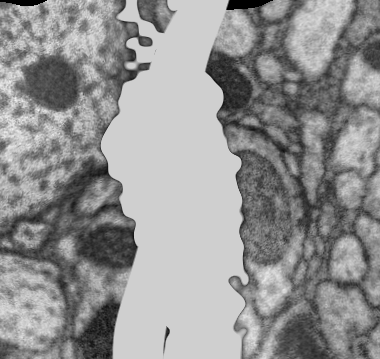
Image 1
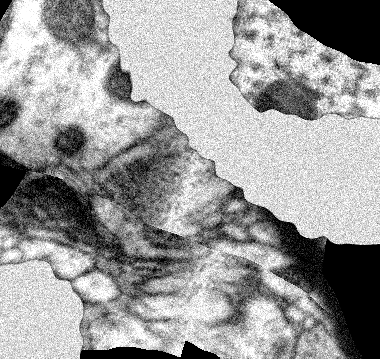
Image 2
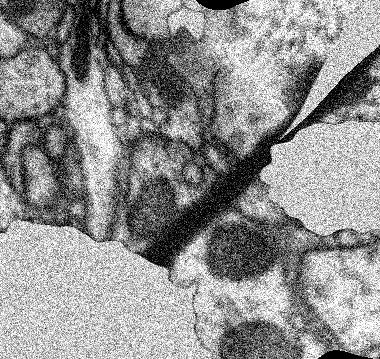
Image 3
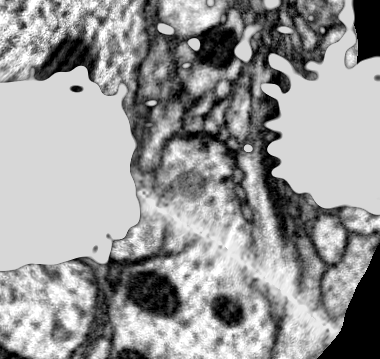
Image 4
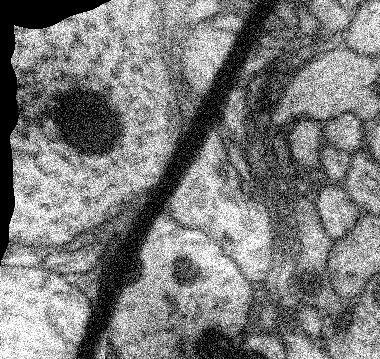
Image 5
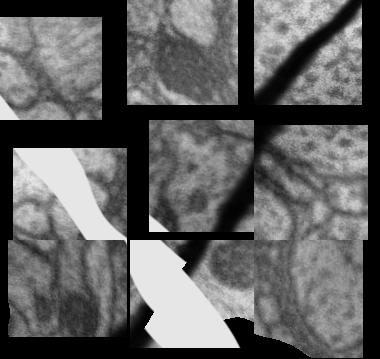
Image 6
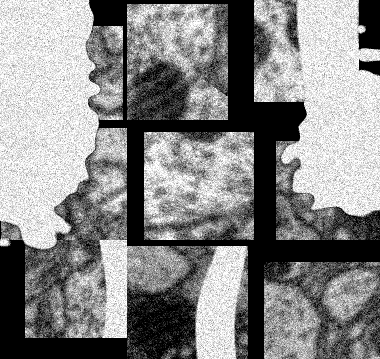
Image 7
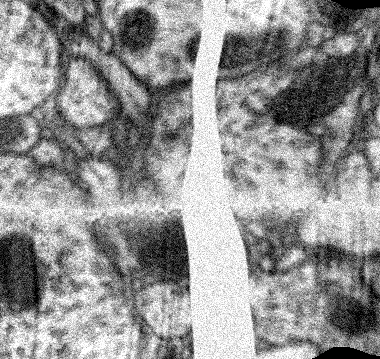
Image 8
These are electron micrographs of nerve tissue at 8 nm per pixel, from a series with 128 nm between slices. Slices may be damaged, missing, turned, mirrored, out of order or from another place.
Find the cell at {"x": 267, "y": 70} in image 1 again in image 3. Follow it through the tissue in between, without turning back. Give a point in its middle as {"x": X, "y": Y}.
{"x": 115, "y": 86}

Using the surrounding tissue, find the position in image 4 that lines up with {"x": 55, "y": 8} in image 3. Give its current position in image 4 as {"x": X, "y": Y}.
{"x": 299, "y": 10}

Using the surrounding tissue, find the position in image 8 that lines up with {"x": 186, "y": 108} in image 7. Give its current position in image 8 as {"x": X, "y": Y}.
{"x": 41, "y": 258}

